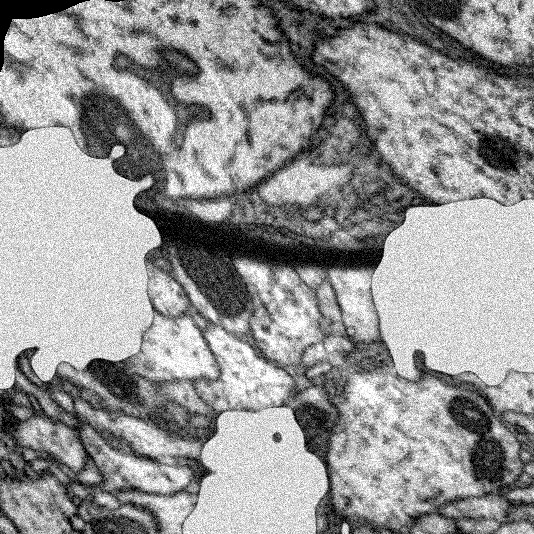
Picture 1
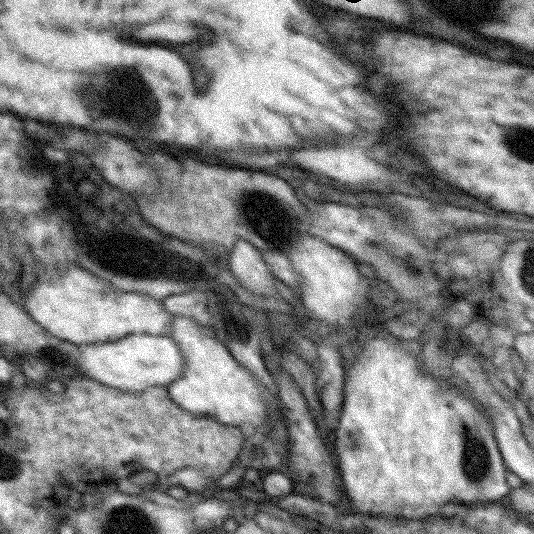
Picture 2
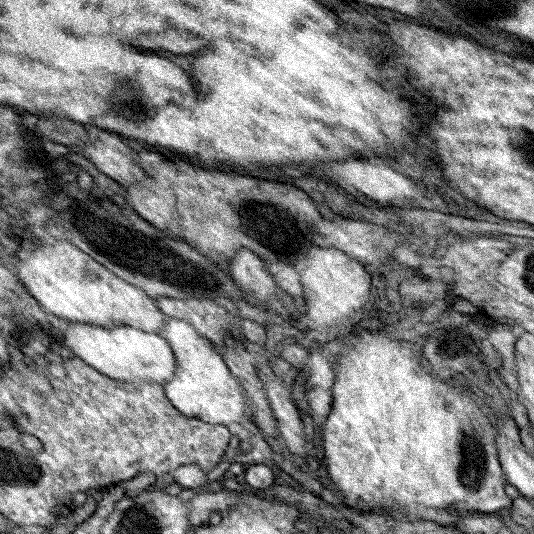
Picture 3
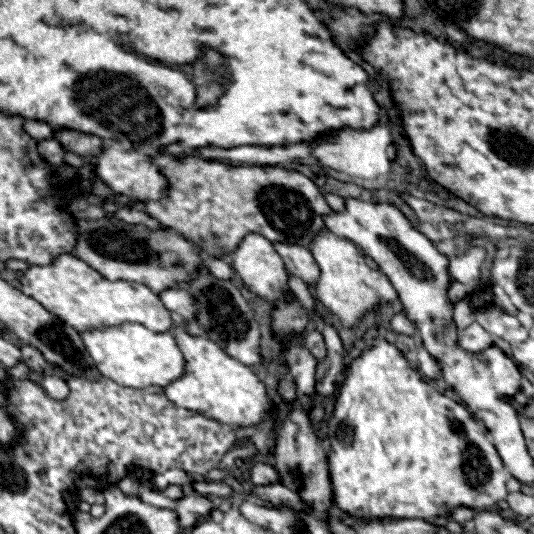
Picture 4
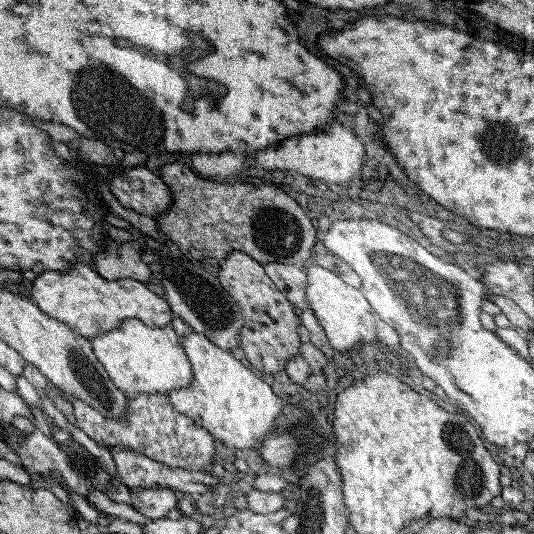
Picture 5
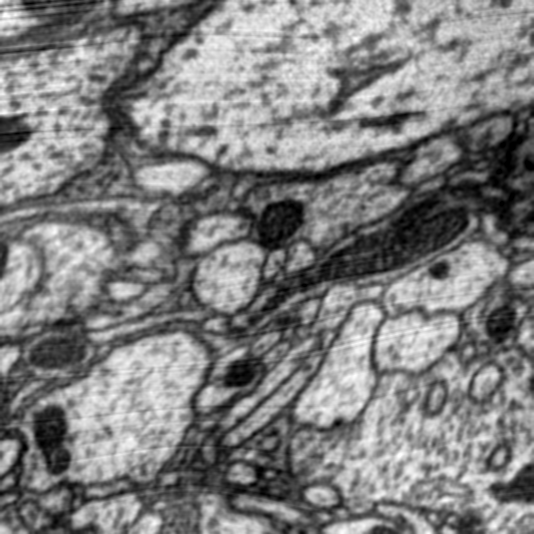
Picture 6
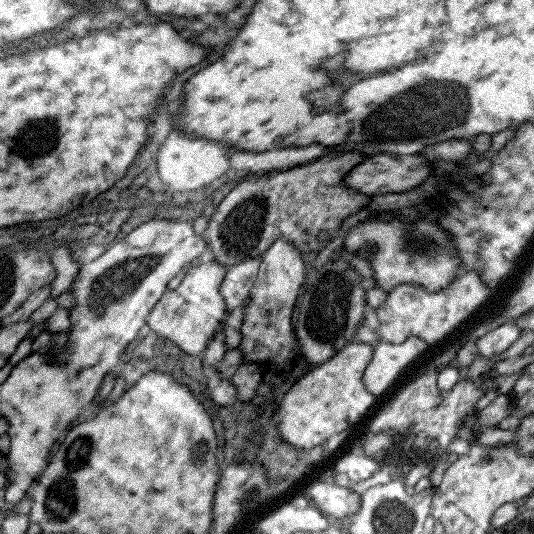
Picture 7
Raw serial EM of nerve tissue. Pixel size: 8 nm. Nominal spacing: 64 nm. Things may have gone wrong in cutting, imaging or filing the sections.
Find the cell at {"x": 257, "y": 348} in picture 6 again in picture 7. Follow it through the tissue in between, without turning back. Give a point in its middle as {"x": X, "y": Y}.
{"x": 230, "y": 364}

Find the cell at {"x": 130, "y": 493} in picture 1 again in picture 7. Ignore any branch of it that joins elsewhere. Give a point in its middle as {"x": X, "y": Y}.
{"x": 333, "y": 501}

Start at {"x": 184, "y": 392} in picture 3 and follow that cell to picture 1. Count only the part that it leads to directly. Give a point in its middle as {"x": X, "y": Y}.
{"x": 249, "y": 390}

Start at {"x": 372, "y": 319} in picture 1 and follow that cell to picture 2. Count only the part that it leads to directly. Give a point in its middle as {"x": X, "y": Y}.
{"x": 332, "y": 285}

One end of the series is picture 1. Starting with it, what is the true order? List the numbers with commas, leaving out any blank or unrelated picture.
1, 5, 7, 4, 2, 3, 6

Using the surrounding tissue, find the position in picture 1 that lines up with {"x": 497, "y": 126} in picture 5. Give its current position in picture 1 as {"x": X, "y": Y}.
{"x": 496, "y": 139}

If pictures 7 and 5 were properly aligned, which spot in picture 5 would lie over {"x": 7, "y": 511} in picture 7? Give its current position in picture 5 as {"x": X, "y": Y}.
{"x": 519, "y": 483}

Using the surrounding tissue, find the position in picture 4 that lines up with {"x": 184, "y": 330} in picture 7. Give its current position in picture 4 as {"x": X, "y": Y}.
{"x": 360, "y": 310}

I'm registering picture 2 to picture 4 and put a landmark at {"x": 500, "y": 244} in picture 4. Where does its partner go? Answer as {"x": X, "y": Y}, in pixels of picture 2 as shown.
{"x": 509, "y": 238}

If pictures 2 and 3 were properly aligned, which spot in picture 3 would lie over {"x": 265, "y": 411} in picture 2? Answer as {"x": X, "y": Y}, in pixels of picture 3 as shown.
{"x": 253, "y": 412}

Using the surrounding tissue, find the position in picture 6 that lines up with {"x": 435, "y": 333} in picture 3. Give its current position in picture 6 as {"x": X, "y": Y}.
{"x": 84, "y": 340}

